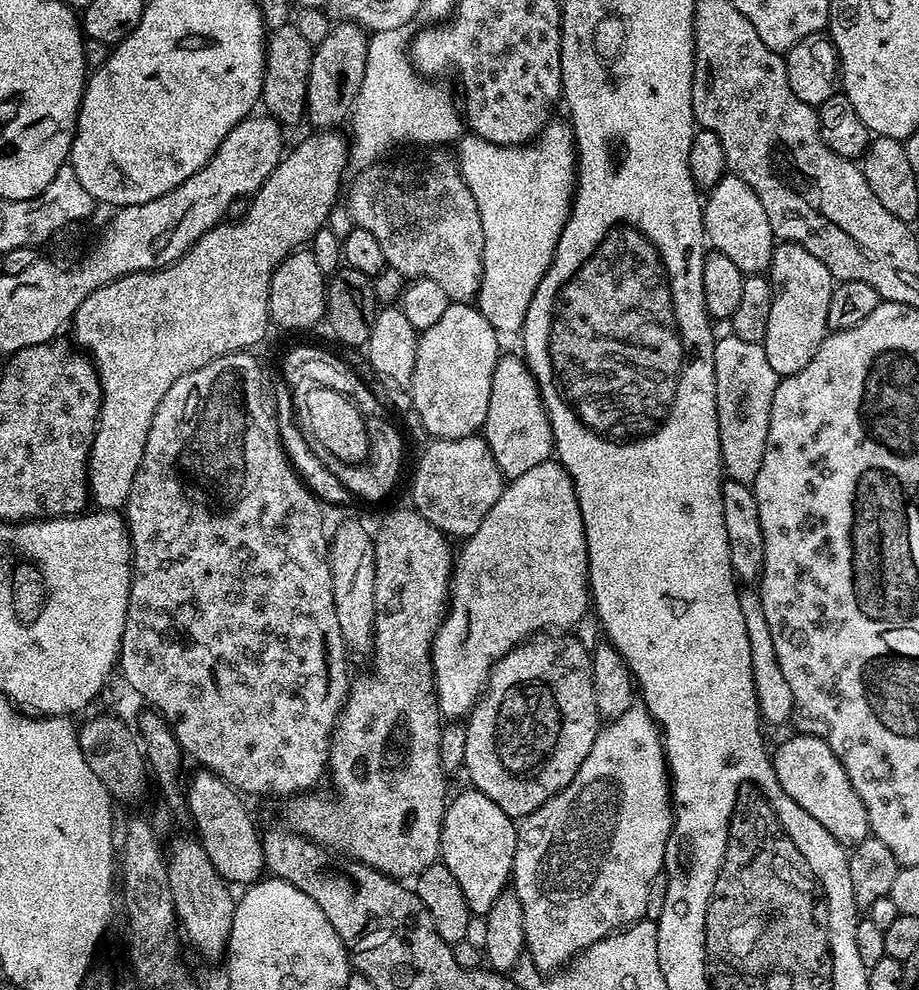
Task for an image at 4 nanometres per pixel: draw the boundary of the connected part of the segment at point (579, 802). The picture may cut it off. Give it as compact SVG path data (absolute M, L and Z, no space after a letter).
M633 706L616 720L607 721L596 733L594 746L590 746L590 754L586 754L586 762L578 766L578 774L574 774L571 782L554 798L550 798L538 810L523 817L516 824L516 849L514 850L514 866L511 883L522 902L522 918L524 919L524 946L527 959L542 974L552 974L572 963L581 952L585 952L594 942L613 935L625 926L631 926L646 916L646 898L650 884L656 876L661 875L666 854L666 842L672 829L672 790L668 774L668 761L664 759L664 741L655 720L643 706Z

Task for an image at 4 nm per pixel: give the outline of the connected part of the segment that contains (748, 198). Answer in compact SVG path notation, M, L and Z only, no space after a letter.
M725 174L712 188L707 189L703 201L704 235L707 243L715 251L726 254L734 266L745 274L767 273L768 264L772 261L774 237L770 218L766 218L766 209L758 202L758 194L742 182L742 178Z

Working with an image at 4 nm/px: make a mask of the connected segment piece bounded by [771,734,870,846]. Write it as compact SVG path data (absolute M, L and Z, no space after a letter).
M795 734L789 740L784 740L777 746L776 752L771 753L774 774L794 802L810 814L833 836L840 844L855 846L869 839L870 829L868 827L868 815L866 806L862 806L862 798L858 798L858 790L850 782L842 762L817 736L806 736Z

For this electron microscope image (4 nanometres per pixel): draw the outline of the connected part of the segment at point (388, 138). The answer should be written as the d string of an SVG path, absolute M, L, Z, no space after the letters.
M409 25L371 33L367 44L366 67L362 76L355 102L350 113L352 136L350 135L348 169L351 173L363 172L377 163L390 144L432 144L428 146L448 146L459 140L452 132L465 133L466 124L455 97L451 96L442 83L430 81L414 71L409 54L412 30Z

